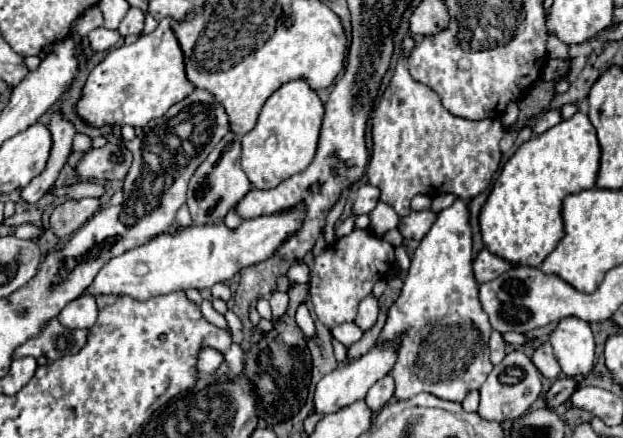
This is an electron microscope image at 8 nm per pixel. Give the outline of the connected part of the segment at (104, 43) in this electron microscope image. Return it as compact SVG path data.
M98 27L98 29L88 33L88 39L90 39L94 51L106 51L106 49L114 47L122 37L116 29L112 31L112 29L106 29L106 27Z

